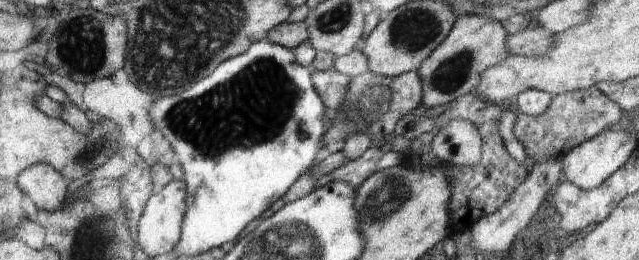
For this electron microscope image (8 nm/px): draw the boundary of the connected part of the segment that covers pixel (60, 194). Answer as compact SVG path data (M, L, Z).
M36 163L30 165L16 178L16 182L23 189L23 194L31 198L37 208L54 210L63 206L67 198L68 182L65 176L49 164Z

